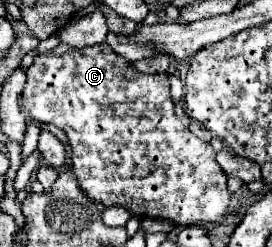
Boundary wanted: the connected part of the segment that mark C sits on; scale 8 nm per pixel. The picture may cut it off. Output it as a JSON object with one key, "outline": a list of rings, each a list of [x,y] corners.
{"outline":[[[100,43],[84,49],[58,45],[56,49],[34,57],[26,75],[22,107],[34,121],[52,123],[66,133],[72,145],[72,171],[80,189],[92,201],[102,203],[104,207],[120,205],[132,215],[170,221],[180,227],[220,221],[224,217],[230,205],[226,173],[216,163],[216,151],[210,143],[198,139],[176,117],[166,73],[140,73],[106,43]]]}

